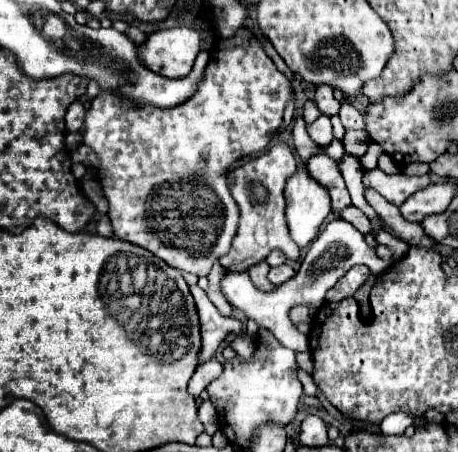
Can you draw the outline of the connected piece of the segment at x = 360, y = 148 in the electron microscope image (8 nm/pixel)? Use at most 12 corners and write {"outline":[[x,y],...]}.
{"outline":[[348,130],[346,153],[361,158],[370,137],[366,130]]}

